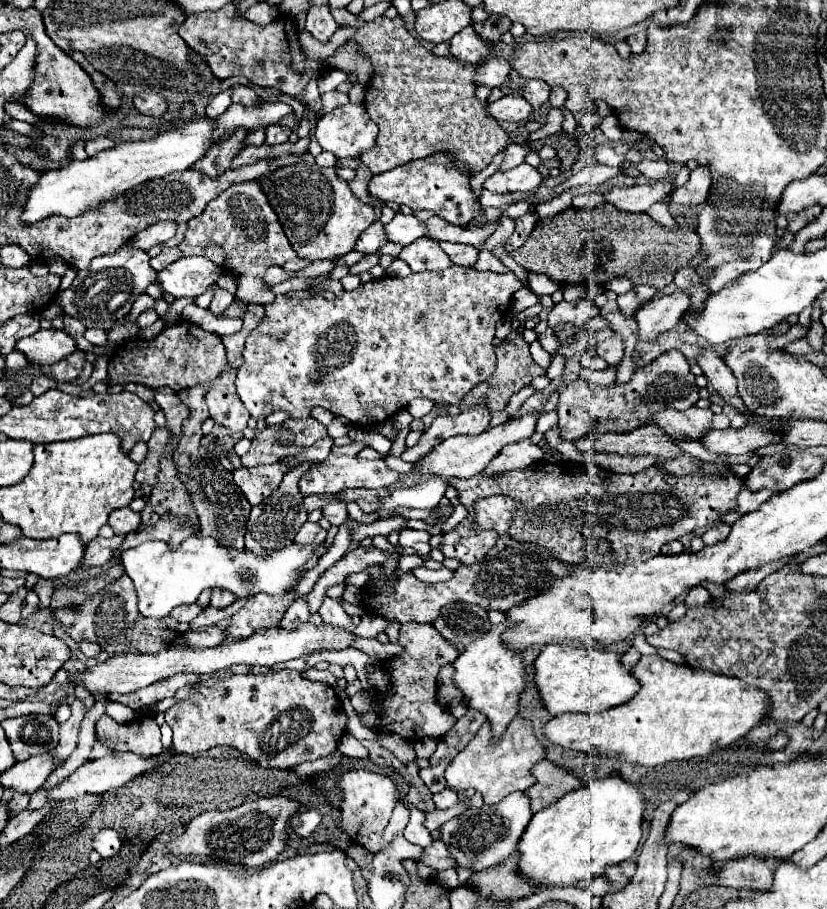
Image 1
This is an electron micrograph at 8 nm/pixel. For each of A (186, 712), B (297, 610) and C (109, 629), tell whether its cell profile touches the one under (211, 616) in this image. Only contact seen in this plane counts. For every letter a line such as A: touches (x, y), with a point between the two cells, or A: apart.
A: apart
B: apart
C: apart

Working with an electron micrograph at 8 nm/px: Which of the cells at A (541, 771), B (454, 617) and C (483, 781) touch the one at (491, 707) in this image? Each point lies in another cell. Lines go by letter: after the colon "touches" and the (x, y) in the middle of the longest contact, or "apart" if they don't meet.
A: apart
B: touches (476, 637)
C: touches (502, 733)

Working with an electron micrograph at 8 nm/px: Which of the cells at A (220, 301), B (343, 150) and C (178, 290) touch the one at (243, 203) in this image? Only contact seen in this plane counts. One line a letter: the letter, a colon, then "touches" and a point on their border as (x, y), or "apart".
A: touches (228, 305)
B: apart
C: touches (206, 258)

